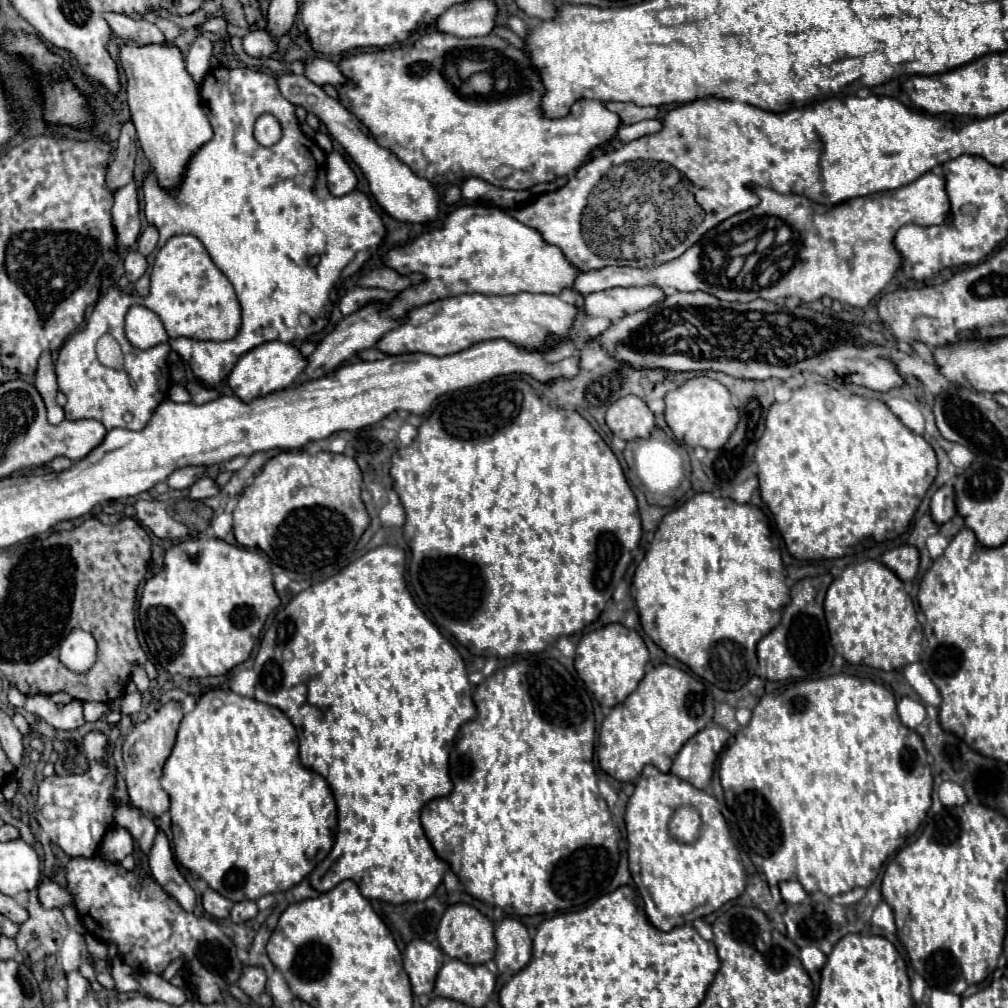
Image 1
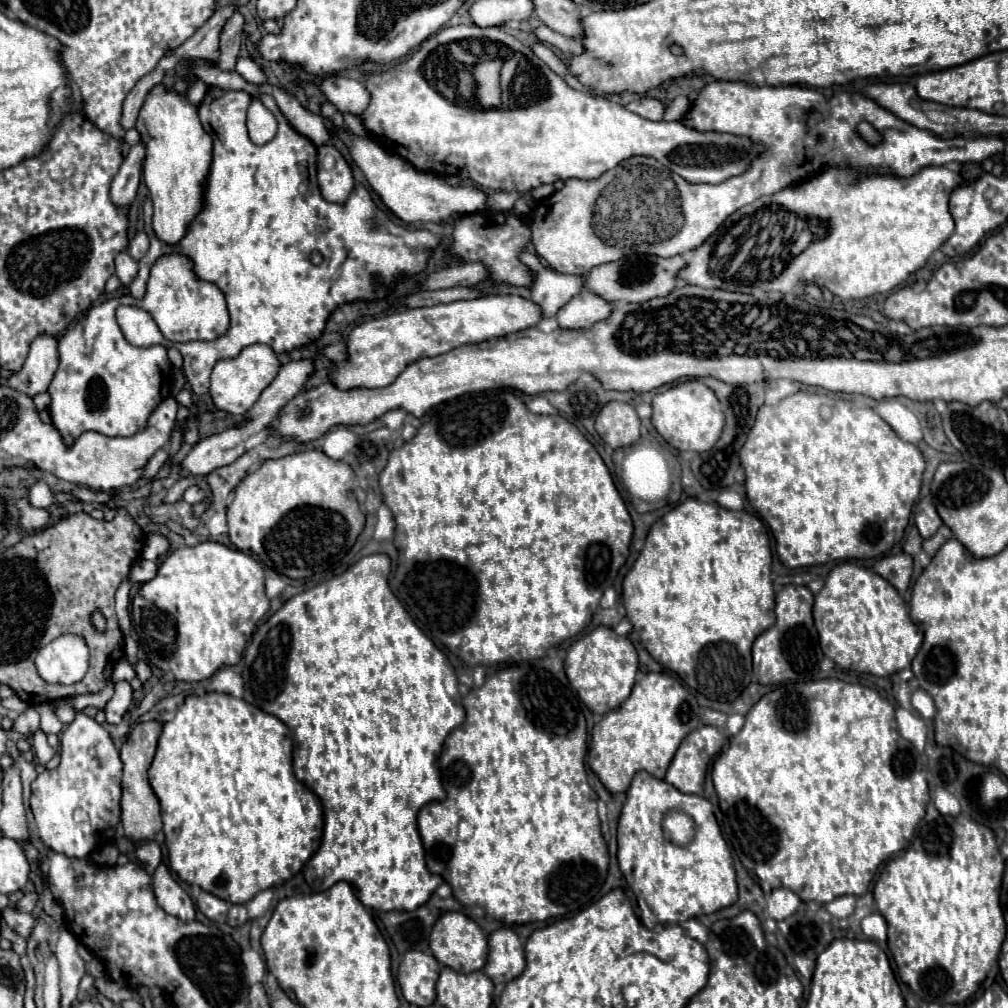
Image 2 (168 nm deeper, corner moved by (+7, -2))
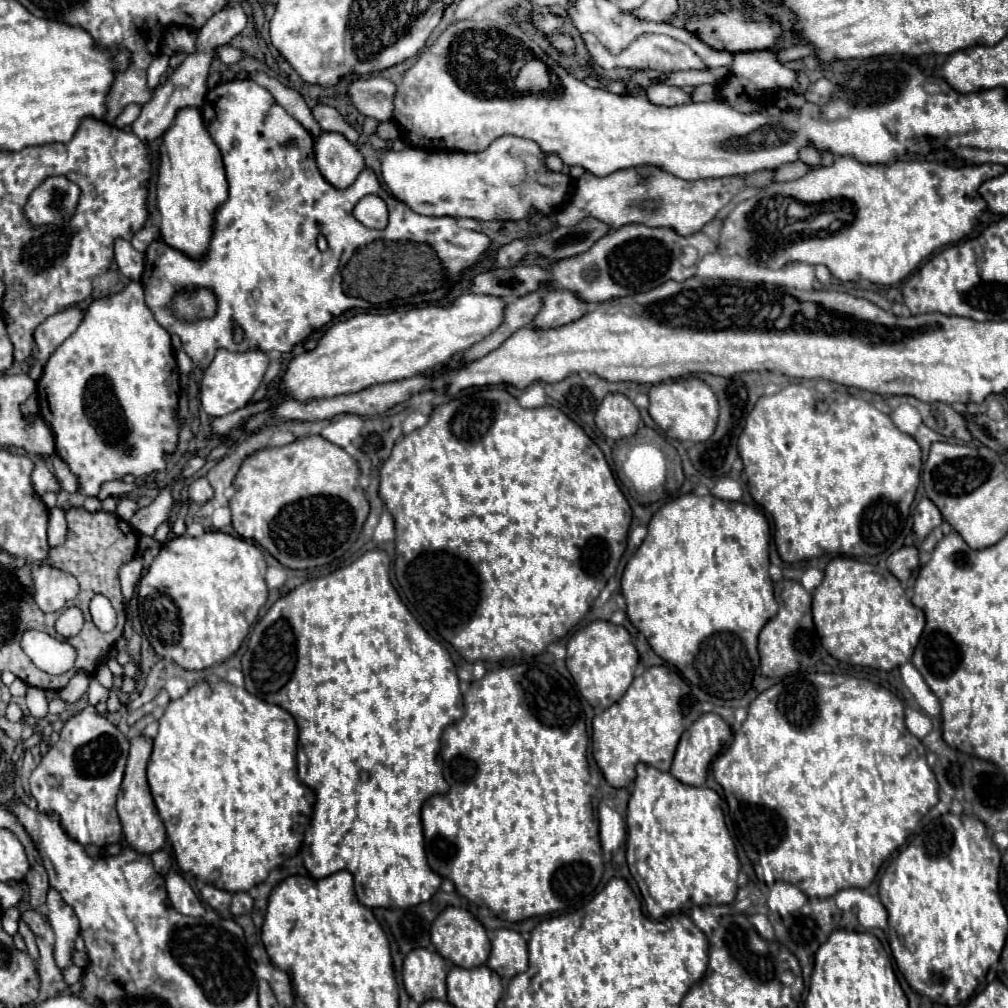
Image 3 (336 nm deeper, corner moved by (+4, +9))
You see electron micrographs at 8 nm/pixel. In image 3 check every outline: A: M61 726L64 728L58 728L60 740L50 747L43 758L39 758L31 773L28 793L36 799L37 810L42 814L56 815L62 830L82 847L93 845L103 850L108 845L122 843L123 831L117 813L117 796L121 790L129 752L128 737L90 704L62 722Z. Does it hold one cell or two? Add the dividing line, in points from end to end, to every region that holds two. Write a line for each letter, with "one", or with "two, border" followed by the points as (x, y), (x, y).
A: one

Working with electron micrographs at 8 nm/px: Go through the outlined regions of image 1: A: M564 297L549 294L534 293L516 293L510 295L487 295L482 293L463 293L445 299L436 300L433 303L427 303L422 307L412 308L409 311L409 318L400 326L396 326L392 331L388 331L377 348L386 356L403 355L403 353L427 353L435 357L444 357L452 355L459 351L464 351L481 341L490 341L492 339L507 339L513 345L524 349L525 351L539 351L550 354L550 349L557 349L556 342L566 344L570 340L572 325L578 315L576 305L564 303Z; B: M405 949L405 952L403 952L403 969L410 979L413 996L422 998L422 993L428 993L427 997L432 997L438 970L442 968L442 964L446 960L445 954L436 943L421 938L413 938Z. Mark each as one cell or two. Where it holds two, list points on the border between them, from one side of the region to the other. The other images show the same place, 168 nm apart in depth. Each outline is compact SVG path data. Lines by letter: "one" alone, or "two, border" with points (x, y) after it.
A: one
B: one

